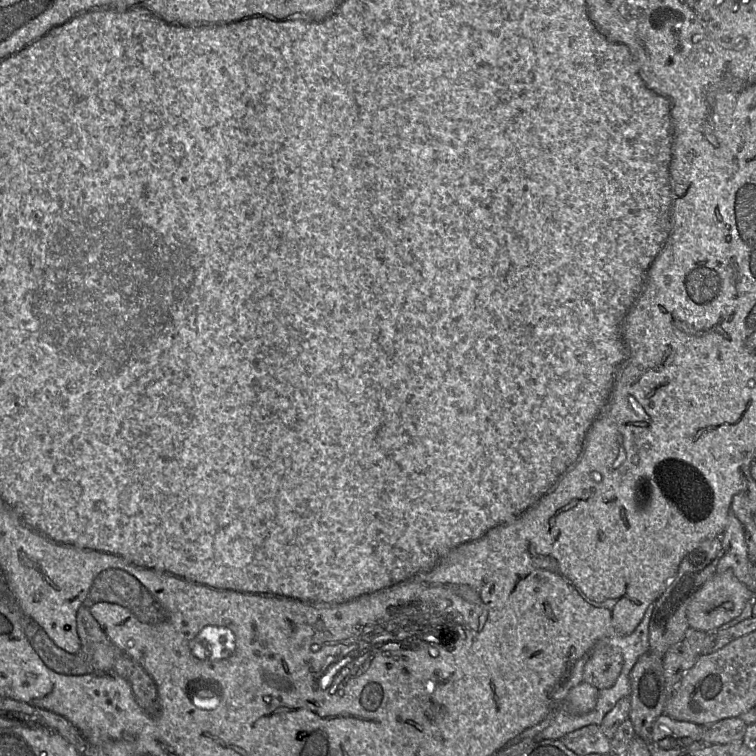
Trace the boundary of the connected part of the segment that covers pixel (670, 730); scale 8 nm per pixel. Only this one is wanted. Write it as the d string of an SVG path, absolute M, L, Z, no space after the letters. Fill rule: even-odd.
M662 713L652 727L652 741L665 750L700 745L702 726L678 721Z

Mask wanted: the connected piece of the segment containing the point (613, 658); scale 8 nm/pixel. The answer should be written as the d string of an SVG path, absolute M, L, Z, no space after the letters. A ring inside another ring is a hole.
M594 646L590 657L584 665L583 682L598 690L612 687L623 667L623 656L620 649L610 646Z

